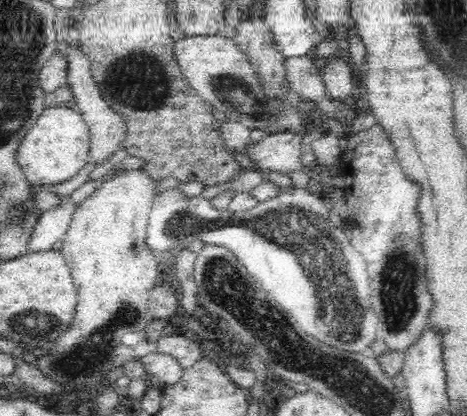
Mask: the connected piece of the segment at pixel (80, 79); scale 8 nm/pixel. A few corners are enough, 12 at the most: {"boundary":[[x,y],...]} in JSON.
{"boundary":[[81,49],[69,60],[72,105],[90,131],[90,158],[106,163],[123,147],[125,121],[109,109]]}

